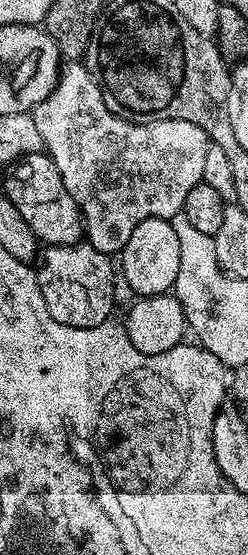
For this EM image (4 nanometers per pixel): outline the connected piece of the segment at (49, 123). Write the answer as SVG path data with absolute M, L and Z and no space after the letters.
M67 62L52 93L34 107L32 114L45 154L56 165L64 181L64 189L72 193L72 201L76 201L82 211L85 242L100 253L111 257L121 253L124 245L128 245L128 237L132 237L132 229L136 229L140 221L173 220L182 210L184 197L188 197L197 183L202 182L204 157L208 157L208 149L212 145L204 129L200 129L200 125L192 125L192 121L169 119L131 123L122 119L104 105L102 91L85 62Z

